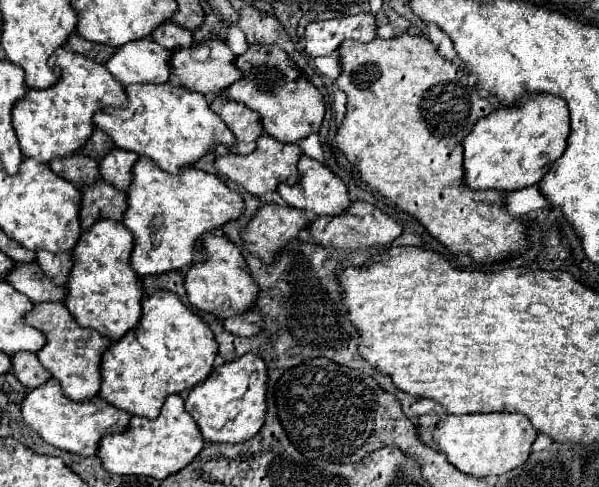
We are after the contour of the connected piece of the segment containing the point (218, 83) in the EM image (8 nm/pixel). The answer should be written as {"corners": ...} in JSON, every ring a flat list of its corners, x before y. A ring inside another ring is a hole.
{"corners":[[211,40,211,58,207,62,197,62,191,58,189,50,179,48,173,52,171,66,173,76,181,86,207,98,219,96,235,80,243,78,243,72,235,66,235,54,223,40]]}

